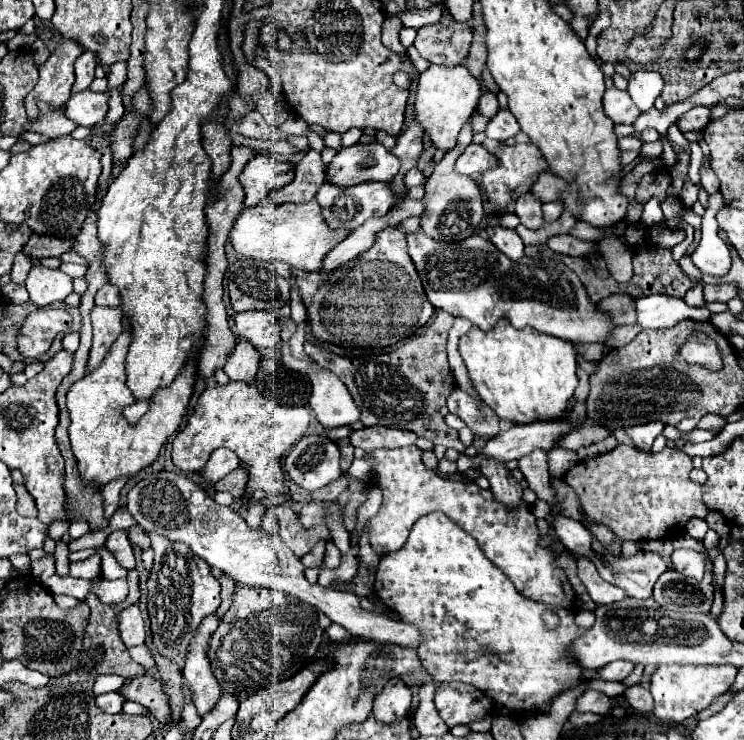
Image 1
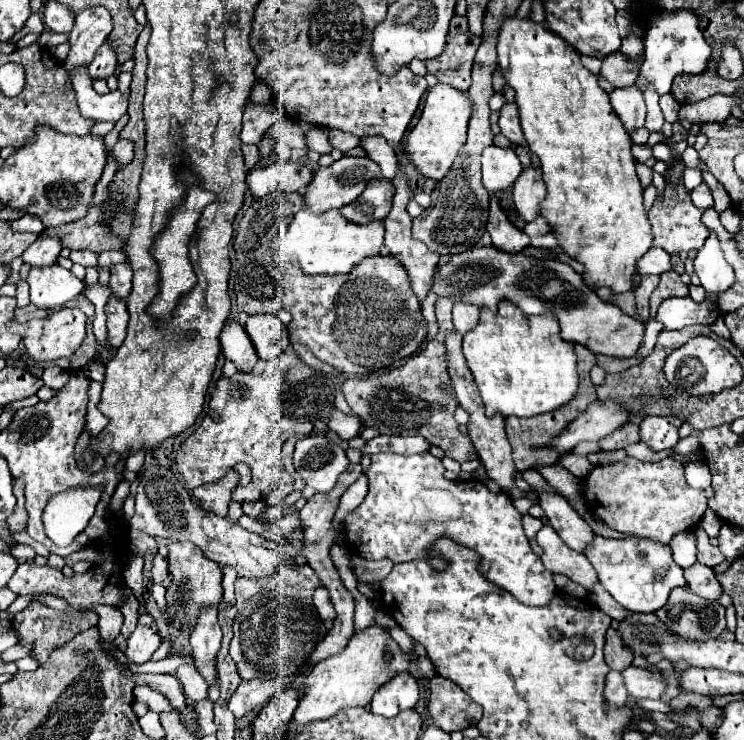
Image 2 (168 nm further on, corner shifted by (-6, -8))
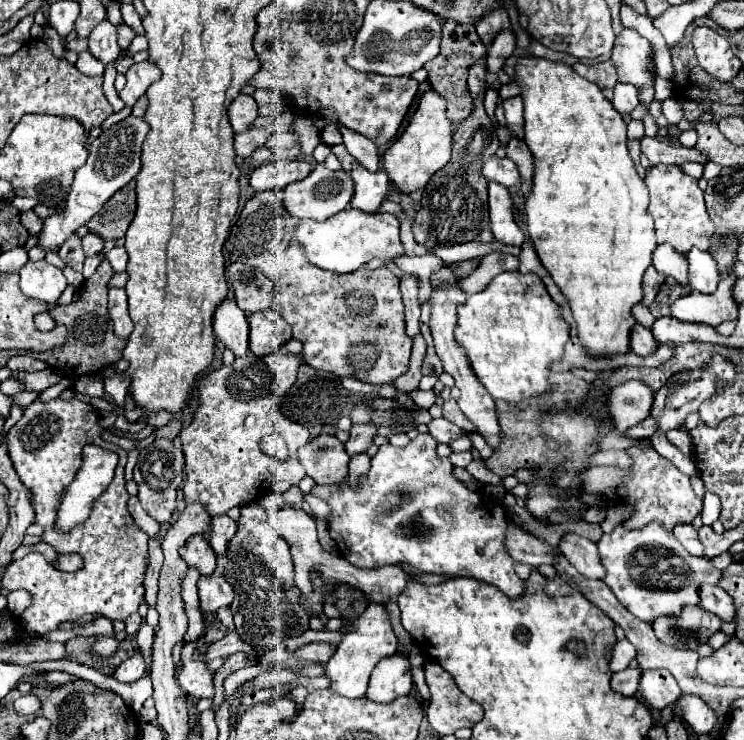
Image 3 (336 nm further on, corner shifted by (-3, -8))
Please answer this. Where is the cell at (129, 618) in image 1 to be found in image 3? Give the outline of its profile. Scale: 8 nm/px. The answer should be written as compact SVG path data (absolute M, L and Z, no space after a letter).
M137 648L131 658L127 658L123 664L117 666L115 678L119 682L133 682L133 680L139 680L143 676L143 672L145 672L145 662L143 662L141 650Z

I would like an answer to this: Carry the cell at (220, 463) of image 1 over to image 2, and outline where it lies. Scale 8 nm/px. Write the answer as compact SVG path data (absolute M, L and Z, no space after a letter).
M230 470L222 482L206 484L194 490L194 498L198 500L202 510L218 514L220 518L226 518L228 504L230 504L230 490L234 490L236 484L238 484L238 474Z

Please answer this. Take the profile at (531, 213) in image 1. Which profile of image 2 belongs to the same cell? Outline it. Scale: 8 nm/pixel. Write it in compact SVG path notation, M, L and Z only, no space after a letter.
M526 166L514 184L514 204L522 218L528 222L538 216L538 204L546 196L546 186L542 182L542 170Z

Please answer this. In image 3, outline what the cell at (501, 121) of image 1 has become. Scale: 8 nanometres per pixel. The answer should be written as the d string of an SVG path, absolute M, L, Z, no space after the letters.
M519 96L503 100L505 108L505 124L511 134L515 134L519 140L523 138L523 102Z

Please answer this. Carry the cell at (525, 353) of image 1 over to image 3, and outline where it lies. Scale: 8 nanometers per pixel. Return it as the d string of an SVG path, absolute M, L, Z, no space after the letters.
M503 272L489 286L459 306L455 340L465 350L477 380L495 400L521 404L549 392L551 364L563 358L569 326L559 316L557 304L535 274Z

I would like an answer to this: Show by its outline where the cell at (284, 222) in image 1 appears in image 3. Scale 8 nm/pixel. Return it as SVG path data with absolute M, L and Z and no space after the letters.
M355 208L341 210L339 214L327 218L325 222L315 220L299 220L295 226L293 240L301 244L307 260L317 268L331 270L337 274L347 274L373 258L397 258L403 254L403 246L399 240L399 220L393 214L365 214Z

